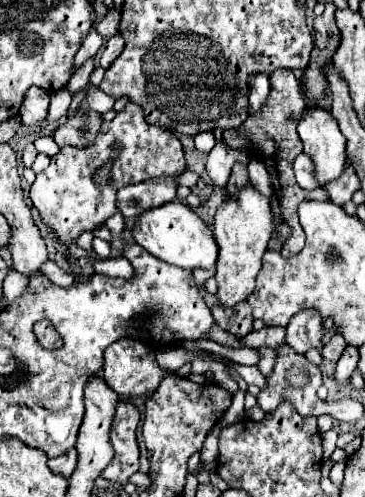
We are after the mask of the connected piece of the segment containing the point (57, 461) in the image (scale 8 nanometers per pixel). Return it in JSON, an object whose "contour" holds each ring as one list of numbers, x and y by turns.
{"contour":[[70,449,66,455,48,459,50,471,56,473,56,475,62,475,62,477,66,477,66,479,70,479,70,475,74,473,76,463,78,463,78,453,76,453,76,449]]}

